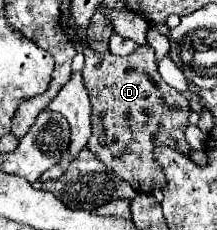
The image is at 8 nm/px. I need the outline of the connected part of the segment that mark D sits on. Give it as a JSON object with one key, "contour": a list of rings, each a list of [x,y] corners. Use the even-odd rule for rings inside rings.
{"contour":[[[151,45],[137,47],[129,57],[85,51],[83,79],[91,99],[91,137],[87,149],[95,153],[109,171],[125,179],[139,193],[153,193],[167,185],[163,167],[155,161],[155,147],[171,147],[189,155],[185,139],[189,125],[189,101],[169,87],[155,65]]]}

